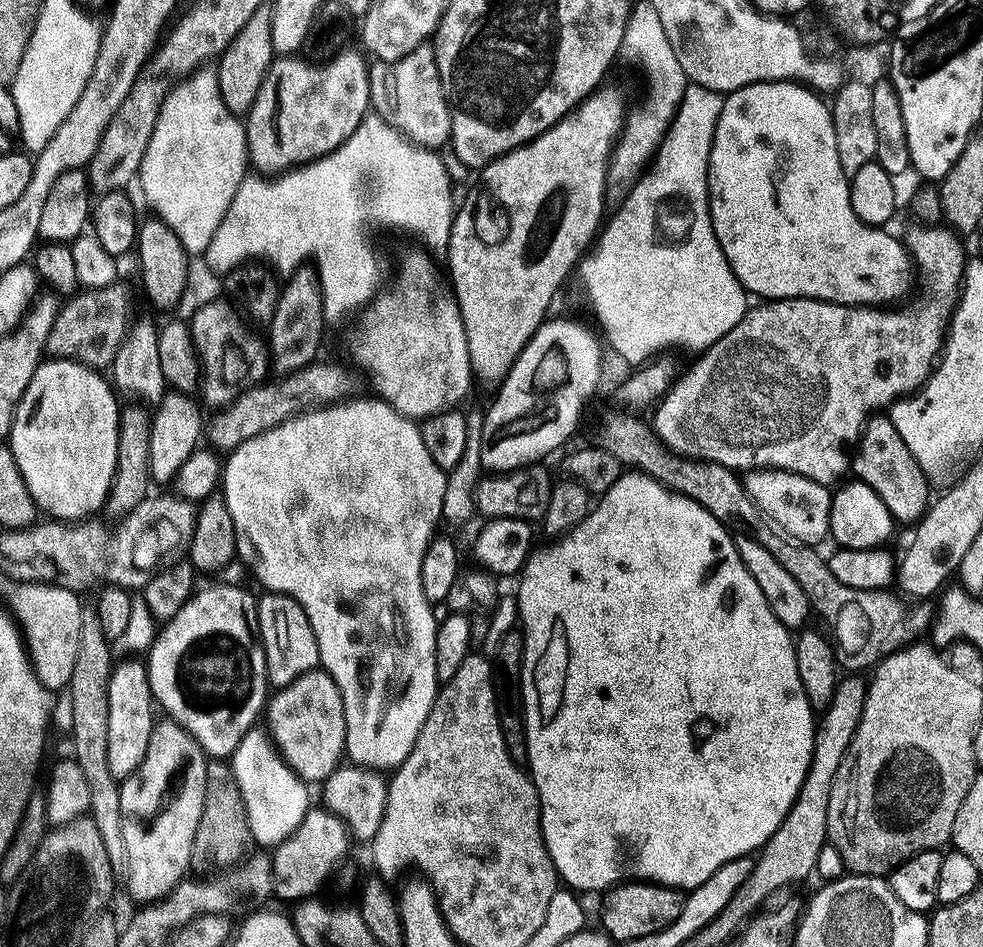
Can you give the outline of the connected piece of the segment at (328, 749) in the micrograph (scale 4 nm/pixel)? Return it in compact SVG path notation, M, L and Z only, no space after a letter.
M317 670L298 678L290 686L279 689L266 705L266 721L272 731L271 743L280 752L280 757L298 774L298 778L309 786L323 785L341 767L347 750L346 710L342 702L342 690L329 672Z

